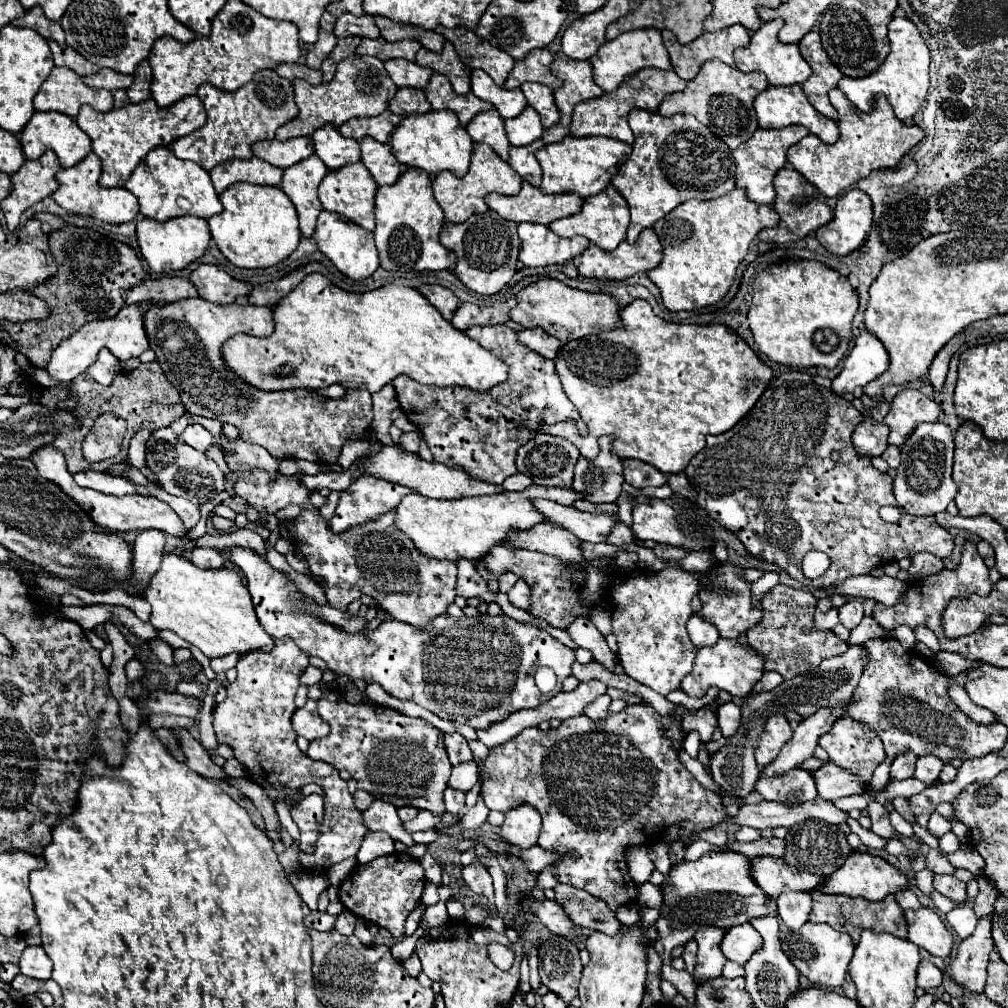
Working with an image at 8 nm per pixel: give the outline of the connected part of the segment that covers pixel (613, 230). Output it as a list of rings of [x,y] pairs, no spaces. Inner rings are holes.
[[[610,184],[604,192],[586,198],[584,206],[582,206],[582,210],[578,214],[566,216],[566,218],[560,218],[560,220],[552,222],[550,230],[556,232],[558,236],[568,236],[568,238],[570,236],[586,236],[598,248],[602,248],[602,250],[614,250],[626,238],[628,224],[630,224],[630,210],[626,206],[626,200]]]

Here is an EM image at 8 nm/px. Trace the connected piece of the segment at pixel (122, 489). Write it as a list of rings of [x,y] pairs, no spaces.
[[[86,470],[86,472],[78,472],[74,474],[74,480],[78,482],[78,486],[84,488],[92,488],[98,490],[102,494],[110,494],[110,496],[124,496],[124,494],[138,494],[136,486],[122,478],[122,476],[112,476],[108,472],[94,472],[94,470]]]

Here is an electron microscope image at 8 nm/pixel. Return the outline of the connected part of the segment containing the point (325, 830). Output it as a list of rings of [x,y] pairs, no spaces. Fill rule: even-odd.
[[[278,638],[274,640],[274,646],[270,652],[256,652],[250,650],[246,654],[242,654],[238,658],[236,670],[238,670],[238,678],[234,684],[228,684],[228,696],[222,704],[218,704],[214,708],[214,732],[220,744],[230,744],[234,748],[234,758],[240,760],[248,772],[250,778],[260,784],[268,796],[272,800],[280,800],[280,798],[294,798],[300,800],[300,796],[296,794],[298,788],[302,788],[304,784],[318,784],[324,790],[324,800],[326,800],[326,812],[324,812],[324,824],[320,828],[320,838],[316,842],[316,850],[312,854],[300,854],[300,864],[304,866],[306,872],[312,874],[324,874],[328,872],[334,864],[346,860],[346,858],[354,858],[362,846],[364,836],[370,832],[366,828],[366,824],[362,822],[362,812],[356,808],[352,794],[346,788],[346,782],[340,778],[338,770],[334,770],[334,766],[326,764],[326,762],[318,762],[318,760],[310,760],[304,752],[298,750],[296,746],[296,734],[292,728],[292,714],[296,710],[294,706],[294,694],[296,688],[300,686],[298,676],[302,674],[302,670],[308,666],[308,654],[298,650],[298,646],[294,646],[292,638]]]

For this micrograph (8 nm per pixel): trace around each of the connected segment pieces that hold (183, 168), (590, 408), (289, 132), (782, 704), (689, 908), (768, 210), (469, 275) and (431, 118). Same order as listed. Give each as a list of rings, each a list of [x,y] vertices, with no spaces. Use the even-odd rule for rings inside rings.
[[[158,146],[154,148],[132,172],[132,176],[126,182],[126,188],[138,198],[140,202],[140,214],[158,222],[166,222],[174,216],[200,216],[210,218],[218,212],[222,212],[220,198],[212,186],[212,180],[202,166],[196,166],[190,160],[180,160],[174,156],[170,148]]]
[[[642,298],[634,300],[632,304],[620,308],[620,320],[622,320],[622,328],[618,330],[610,330],[610,332],[598,332],[598,334],[590,334],[586,338],[580,338],[580,340],[570,340],[566,344],[562,344],[558,356],[554,358],[554,364],[556,364],[556,372],[562,380],[562,386],[564,386],[564,392],[566,396],[572,400],[572,404],[578,408],[580,412],[580,418],[582,422],[586,424],[588,428],[588,436],[580,436],[578,432],[578,426],[576,422],[558,422],[554,426],[542,426],[540,432],[546,432],[546,434],[552,434],[552,436],[560,436],[560,438],[566,438],[570,440],[582,456],[586,456],[588,460],[596,458],[598,456],[598,438],[600,436],[614,436],[614,442],[612,442],[612,454],[618,454],[622,460],[624,458],[638,458],[638,460],[644,460],[646,464],[652,464],[654,468],[658,468],[660,472],[664,474],[674,474],[674,472],[682,472],[688,462],[692,460],[692,456],[696,456],[704,444],[704,438],[708,434],[720,434],[720,432],[726,432],[730,430],[742,416],[748,414],[748,410],[756,404],[756,400],[762,396],[762,392],[766,390],[766,386],[770,384],[770,378],[772,378],[772,368],[766,366],[758,354],[728,326],[722,326],[722,324],[708,324],[708,326],[700,326],[700,324],[674,324],[674,322],[666,322],[662,320],[660,316],[654,314],[654,310],[650,308],[650,304]]]
[[[374,56],[346,58],[338,64],[338,70],[336,70],[336,76],[332,82],[312,86],[306,80],[294,80],[294,94],[296,94],[296,104],[300,108],[300,114],[294,120],[280,126],[276,130],[276,138],[288,140],[294,136],[312,136],[312,132],[322,128],[324,124],[340,126],[350,118],[370,116],[370,114],[376,116],[388,108],[390,98],[394,98],[396,90],[398,88],[386,74],[382,60],[378,60]]]
[[[850,646],[848,652],[842,656],[834,656],[824,660],[814,672],[806,672],[802,676],[796,676],[792,680],[784,680],[778,688],[770,692],[758,692],[744,698],[742,704],[742,718],[736,734],[726,738],[726,744],[712,754],[710,770],[714,780],[728,792],[744,798],[754,790],[754,784],[760,776],[760,768],[754,758],[754,750],[760,742],[766,718],[774,714],[786,714],[788,710],[798,712],[802,718],[818,712],[822,706],[838,706],[838,702],[848,702],[852,698],[852,690],[856,688],[860,674],[868,662],[868,656],[864,654],[862,646]]]
[[[706,852],[694,862],[682,860],[670,868],[668,880],[660,884],[660,890],[664,902],[660,906],[660,918],[656,920],[658,938],[654,942],[654,948],[664,956],[662,978],[672,982],[686,1000],[694,1002],[696,982],[690,978],[686,970],[672,968],[670,964],[672,948],[692,940],[692,936],[700,928],[716,926],[726,930],[730,926],[750,922],[750,918],[754,916],[764,916],[766,894],[756,886],[756,882],[750,876],[750,858],[738,852]]]
[[[734,188],[730,194],[720,196],[716,200],[704,200],[704,202],[688,200],[678,208],[674,208],[670,214],[666,214],[662,220],[654,224],[654,230],[664,246],[664,258],[654,270],[648,272],[650,280],[660,288],[664,306],[672,312],[680,312],[680,310],[696,310],[696,308],[720,302],[728,294],[728,288],[734,282],[736,270],[748,254],[750,242],[758,236],[760,230],[776,228],[778,222],[780,222],[780,216],[772,206],[754,204],[752,200],[746,198],[746,192],[740,188]]]
[[[488,210],[484,214],[472,214],[462,224],[444,222],[440,232],[440,244],[456,252],[458,262],[456,262],[454,274],[472,292],[478,292],[484,296],[496,294],[512,280],[512,276],[518,270],[520,238],[516,234],[516,224],[510,220],[504,220],[494,210]]]
[[[430,110],[426,114],[412,114],[402,120],[398,130],[390,136],[390,148],[400,164],[426,170],[430,176],[450,170],[456,176],[464,176],[470,166],[474,140],[466,134],[466,128],[450,114],[450,110]]]

